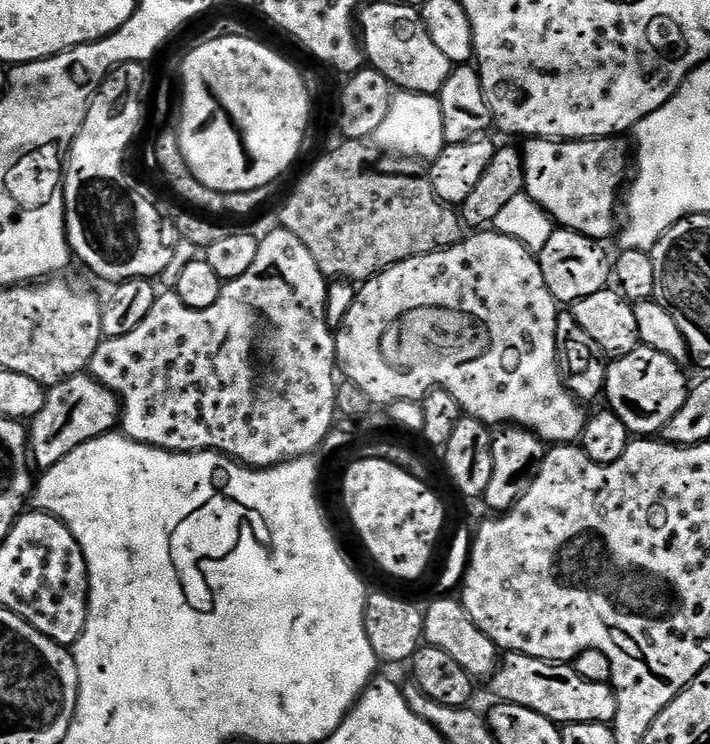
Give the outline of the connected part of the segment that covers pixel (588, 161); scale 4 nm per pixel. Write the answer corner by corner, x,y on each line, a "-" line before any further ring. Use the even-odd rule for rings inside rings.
610,136
597,140
525,139
522,144
524,192
561,229
581,232
594,241
604,242
612,231
612,235
617,231
616,203
619,200
621,203
630,172
630,148
628,152
624,142

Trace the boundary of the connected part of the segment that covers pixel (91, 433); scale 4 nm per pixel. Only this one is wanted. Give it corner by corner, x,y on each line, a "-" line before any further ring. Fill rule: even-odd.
91,375
67,377
47,389
42,410
30,421
30,456
40,470
53,468
70,450
99,436
109,435
121,423
122,405
119,396

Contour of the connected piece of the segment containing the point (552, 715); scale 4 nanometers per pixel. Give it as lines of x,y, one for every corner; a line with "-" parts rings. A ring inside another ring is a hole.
504,652
497,670
490,677
490,683
497,701
526,706
526,710
534,710
542,714
542,718
550,718
558,726
574,722
611,725
620,715
616,689
611,683
586,682
586,678
582,678
582,674
578,674
571,663
559,664
553,660
530,658
517,652

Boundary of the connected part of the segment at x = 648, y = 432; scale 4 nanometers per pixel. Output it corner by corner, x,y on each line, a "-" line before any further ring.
641,346
630,350
630,354
615,357
608,364
602,396
608,399
610,411
626,422
633,437
652,438
663,433
666,422
670,422
670,418
682,410
682,402
686,402
690,380
684,377
684,371
674,358

